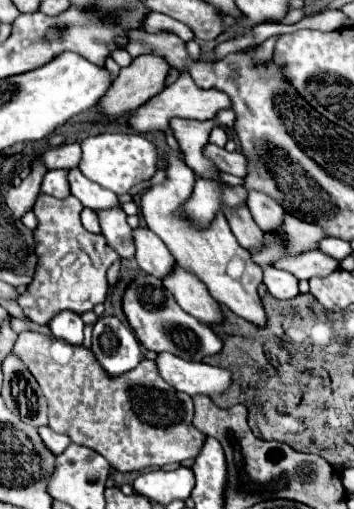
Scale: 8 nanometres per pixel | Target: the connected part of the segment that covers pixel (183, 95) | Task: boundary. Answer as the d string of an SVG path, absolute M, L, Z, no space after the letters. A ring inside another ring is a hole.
M181 72L181 76L177 78L177 82L173 82L171 86L167 86L161 94L153 96L147 104L143 104L141 108L137 108L131 118L129 124L131 128L135 128L137 132L149 132L149 130L161 130L167 132L167 124L171 118L179 116L179 118L191 118L191 120L211 120L217 116L217 112L221 110L229 110L231 108L231 100L229 96L219 90L203 90L199 88L191 76L187 72Z

